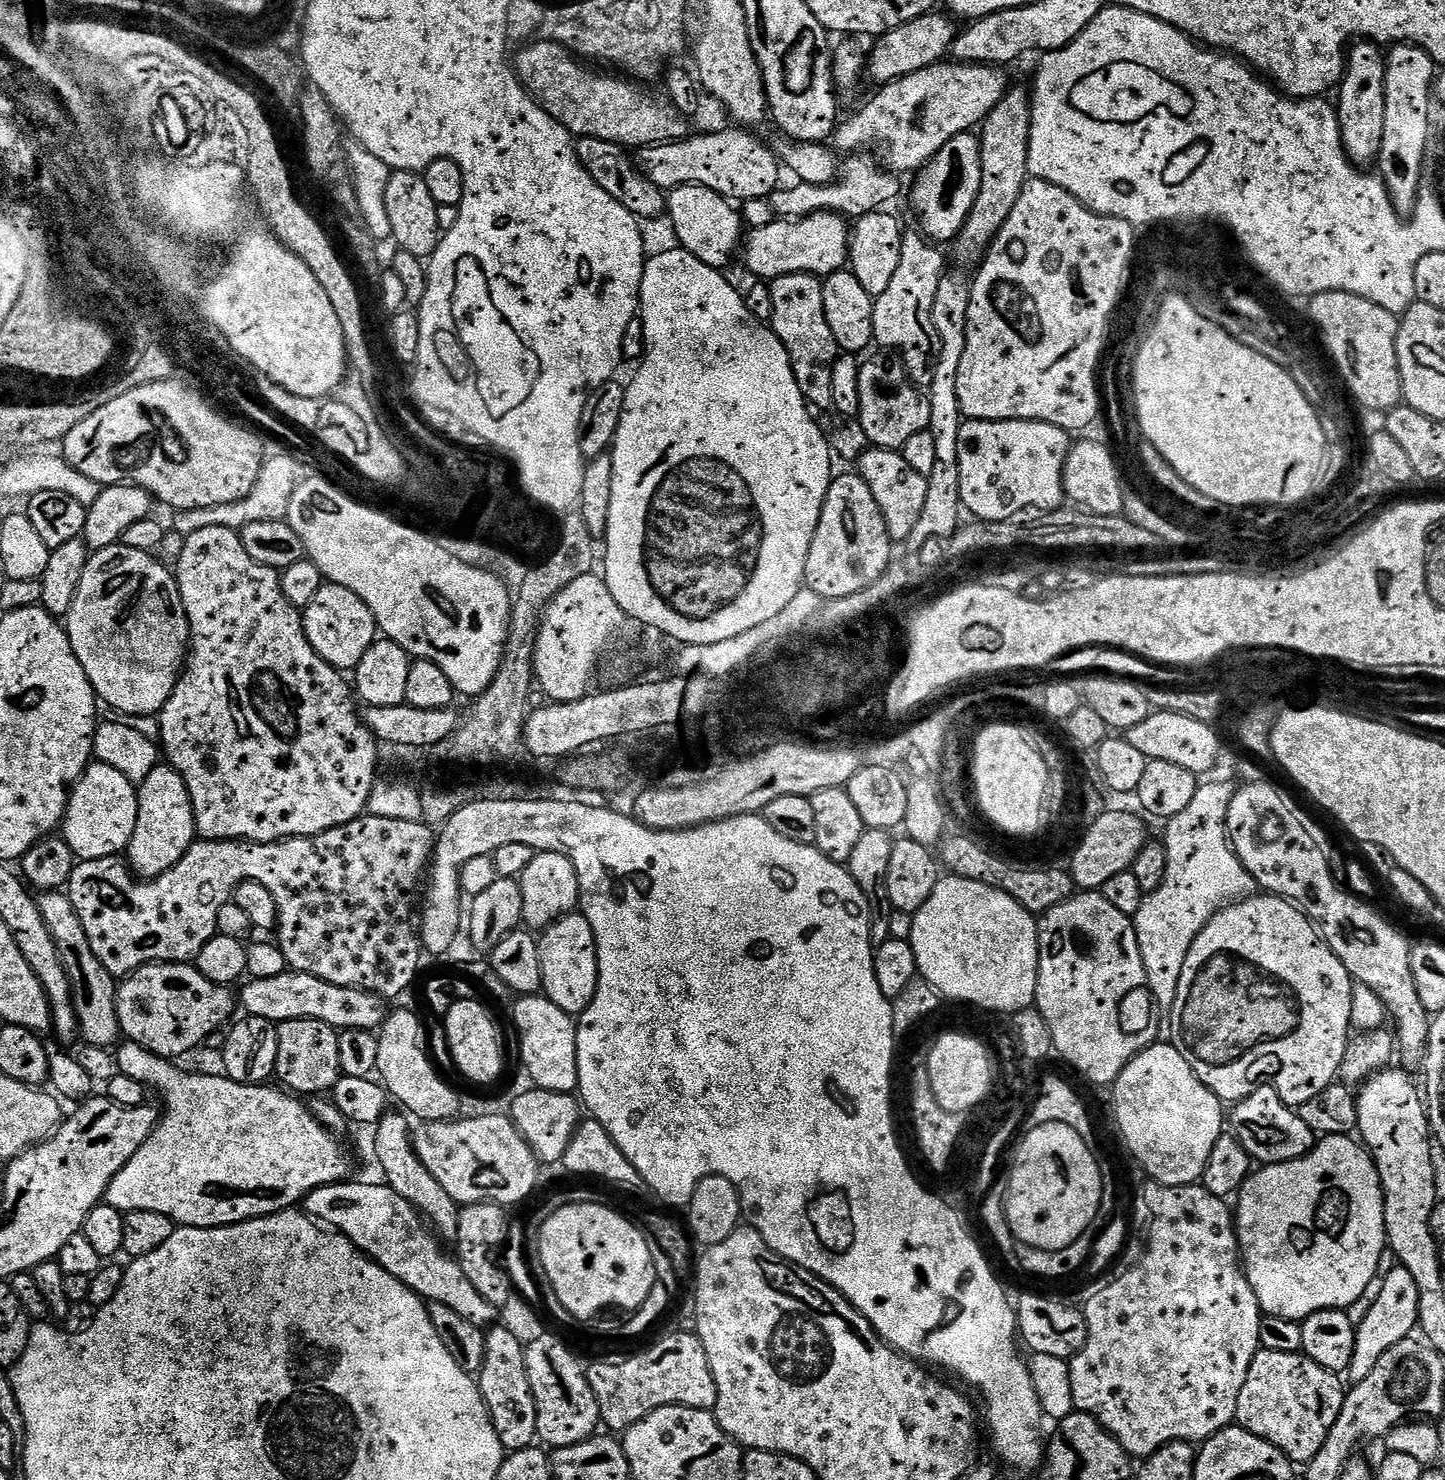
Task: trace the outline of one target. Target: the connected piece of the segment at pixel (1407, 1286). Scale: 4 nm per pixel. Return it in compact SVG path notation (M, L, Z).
M1393 1266L1384 1281L1381 1279L1380 1293L1376 1301L1368 1308L1368 1313L1356 1324L1356 1341L1354 1342L1354 1358L1350 1362L1346 1376L1349 1381L1355 1382L1366 1378L1374 1366L1378 1366L1378 1358L1386 1354L1398 1342L1409 1339L1417 1331L1420 1323L1418 1310L1418 1282L1414 1282L1414 1274L1410 1270Z

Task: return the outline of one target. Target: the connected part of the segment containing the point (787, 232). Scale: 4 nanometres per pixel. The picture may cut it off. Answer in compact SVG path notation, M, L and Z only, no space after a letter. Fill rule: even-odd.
M816 212L799 218L775 218L768 226L753 228L742 244L744 264L761 281L808 272L821 278L841 271L850 260L850 224L836 212Z

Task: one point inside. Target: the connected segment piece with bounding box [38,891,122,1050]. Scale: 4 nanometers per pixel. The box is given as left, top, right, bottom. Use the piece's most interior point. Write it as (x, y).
(94, 989)

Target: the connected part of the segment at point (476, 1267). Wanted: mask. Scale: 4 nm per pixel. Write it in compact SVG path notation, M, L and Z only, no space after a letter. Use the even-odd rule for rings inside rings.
M491 1202L463 1205L458 1214L458 1234L454 1241L454 1255L460 1261L462 1274L470 1278L470 1286L474 1286L486 1302L497 1306L510 1303L512 1296L514 1300L514 1289L507 1271L492 1261L492 1252L498 1251L508 1236L508 1212L505 1205Z

